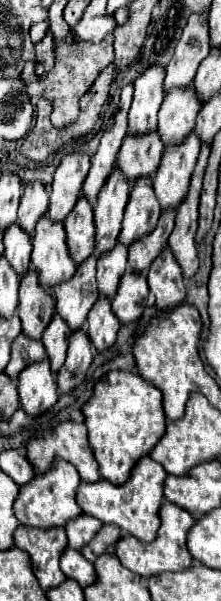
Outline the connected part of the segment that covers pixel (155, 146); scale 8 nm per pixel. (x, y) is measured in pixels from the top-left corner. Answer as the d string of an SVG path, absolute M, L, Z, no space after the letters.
M150 133L146 137L126 137L120 153L118 167L122 167L124 177L134 183L140 177L154 177L162 159L164 147L158 139L158 133Z

